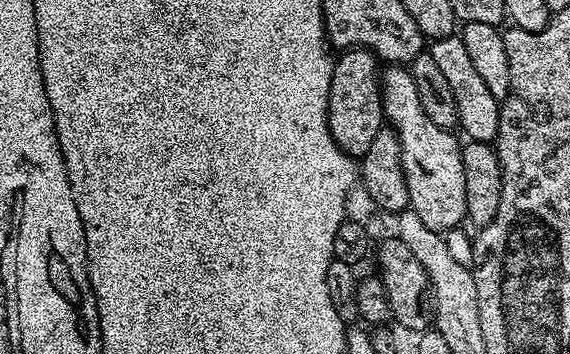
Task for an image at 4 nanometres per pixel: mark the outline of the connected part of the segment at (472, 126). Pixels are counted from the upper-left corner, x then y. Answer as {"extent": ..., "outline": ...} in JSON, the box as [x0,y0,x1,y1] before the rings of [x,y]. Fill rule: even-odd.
{"extent":[428,33,500,143],"outline":[[[457,33],[449,34],[446,38],[435,38],[429,43],[428,53],[440,68],[444,80],[448,80],[448,88],[452,88],[452,96],[456,100],[458,113],[457,129],[469,141],[493,143],[500,128],[500,100],[488,92],[483,78],[477,74],[476,67],[464,48],[464,40]]]}

